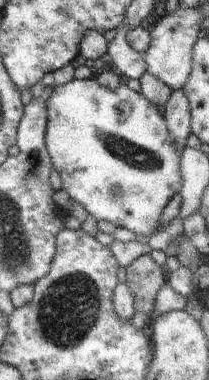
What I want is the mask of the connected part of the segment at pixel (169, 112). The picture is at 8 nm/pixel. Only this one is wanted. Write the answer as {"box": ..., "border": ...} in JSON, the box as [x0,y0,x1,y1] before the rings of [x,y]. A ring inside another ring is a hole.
{"box":[162,90,192,152],"border":[[[182,90],[173,91],[170,102],[162,115],[167,121],[167,127],[175,147],[183,152],[186,148],[186,141],[192,133],[192,125],[190,125],[191,106]]]}

